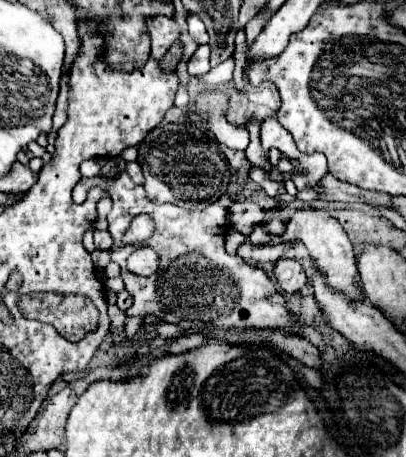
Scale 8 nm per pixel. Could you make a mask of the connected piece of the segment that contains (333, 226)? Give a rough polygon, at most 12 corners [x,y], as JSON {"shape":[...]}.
{"shape":[[323,209],[295,211],[282,236],[259,225],[253,244],[299,239],[329,287],[355,303],[357,261],[343,225]]}

